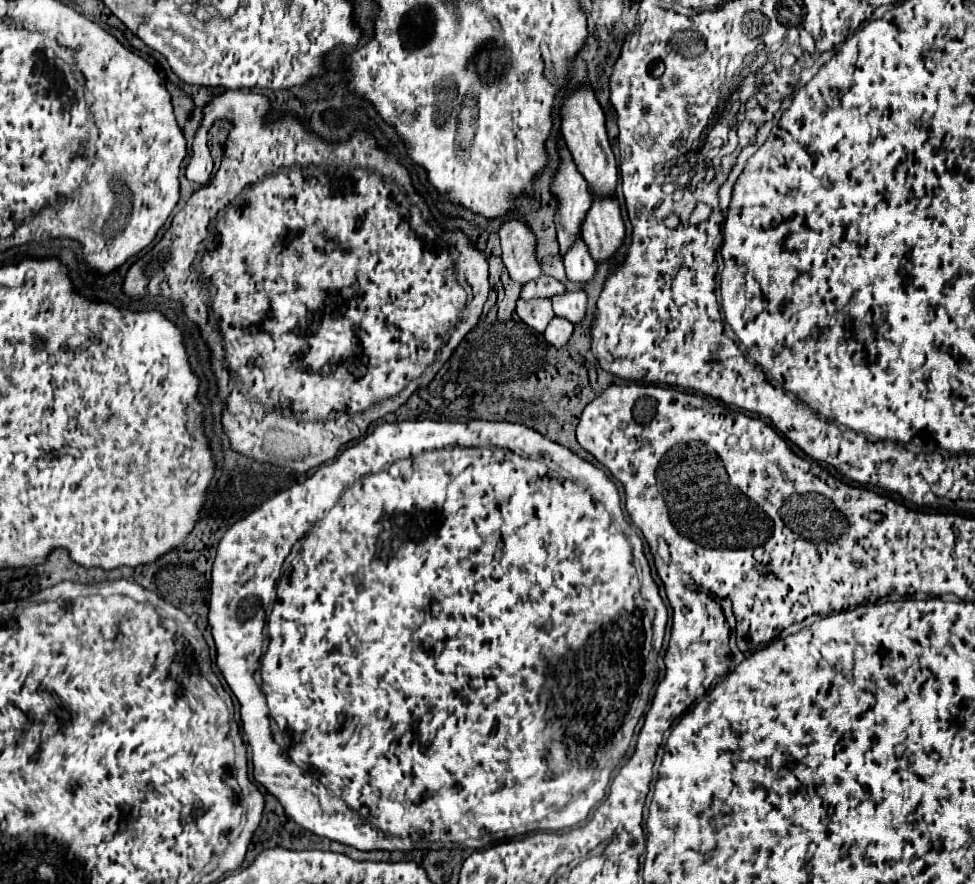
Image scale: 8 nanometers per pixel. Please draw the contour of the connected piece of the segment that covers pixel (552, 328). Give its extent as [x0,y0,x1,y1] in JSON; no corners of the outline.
[545,316,573,348]

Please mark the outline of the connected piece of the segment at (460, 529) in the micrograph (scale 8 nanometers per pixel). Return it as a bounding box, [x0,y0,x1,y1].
[209,420,667,852]

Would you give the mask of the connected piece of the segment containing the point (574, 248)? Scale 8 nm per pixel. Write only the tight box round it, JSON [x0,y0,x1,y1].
[563,236,595,282]

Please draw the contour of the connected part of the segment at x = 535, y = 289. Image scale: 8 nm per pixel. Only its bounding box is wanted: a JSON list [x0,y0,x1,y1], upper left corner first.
[521,276,565,298]

